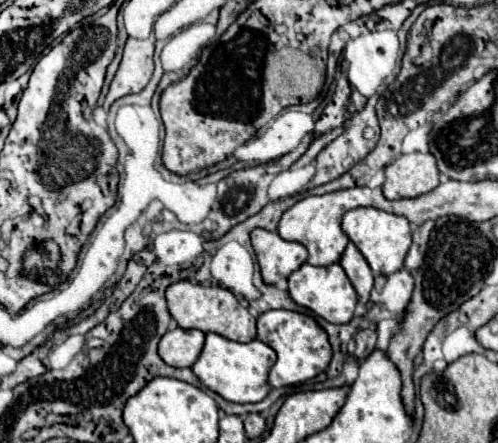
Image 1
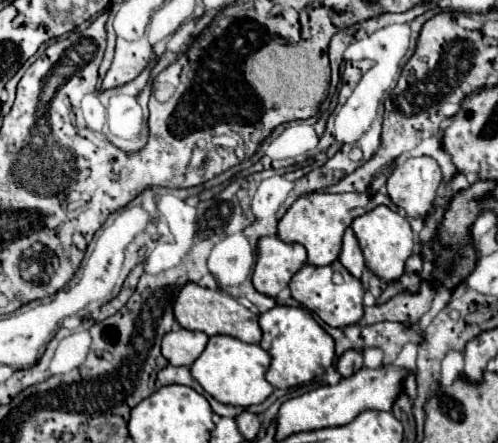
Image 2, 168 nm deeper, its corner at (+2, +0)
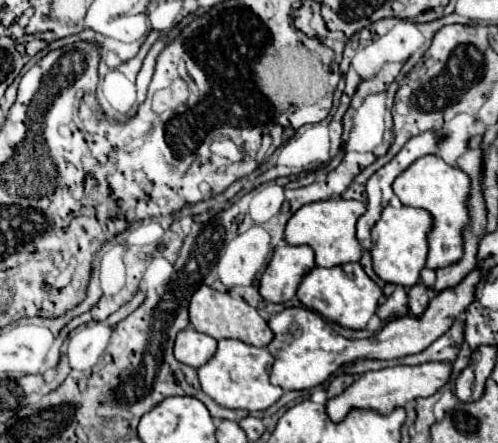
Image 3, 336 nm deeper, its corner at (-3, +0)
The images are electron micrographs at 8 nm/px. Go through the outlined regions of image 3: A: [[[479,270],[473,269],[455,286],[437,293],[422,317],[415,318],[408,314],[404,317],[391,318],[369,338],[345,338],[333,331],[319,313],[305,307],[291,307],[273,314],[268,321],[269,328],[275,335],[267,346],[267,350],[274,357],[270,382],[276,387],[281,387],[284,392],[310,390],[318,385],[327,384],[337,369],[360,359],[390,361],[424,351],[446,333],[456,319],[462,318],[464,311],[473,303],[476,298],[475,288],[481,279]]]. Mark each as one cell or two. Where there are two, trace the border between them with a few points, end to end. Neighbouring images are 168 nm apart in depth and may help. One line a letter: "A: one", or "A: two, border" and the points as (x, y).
A: one

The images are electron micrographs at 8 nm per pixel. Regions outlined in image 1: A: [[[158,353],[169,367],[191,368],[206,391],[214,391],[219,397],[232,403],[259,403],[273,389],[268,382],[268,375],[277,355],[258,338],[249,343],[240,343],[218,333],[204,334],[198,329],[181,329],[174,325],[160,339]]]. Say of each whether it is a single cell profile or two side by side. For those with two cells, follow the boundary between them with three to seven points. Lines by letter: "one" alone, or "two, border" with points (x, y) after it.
A: two, border (205, 334), (203, 346), (191, 368)

